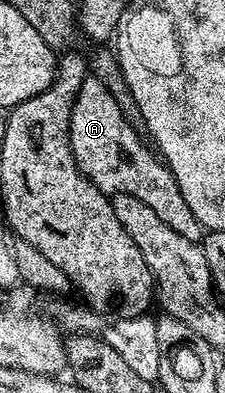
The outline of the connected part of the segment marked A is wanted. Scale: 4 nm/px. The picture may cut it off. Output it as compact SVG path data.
M87 75L75 98L69 118L69 145L79 170L90 182L99 186L102 192L139 198L139 202L151 206L151 210L155 210L155 214L159 214L159 218L163 218L163 222L167 222L167 226L171 226L175 234L183 234L183 238L194 242L200 241L203 236L201 224L195 218L195 214L191 214L191 206L183 202L183 194L172 172L159 159L158 153L141 141L140 134L133 127L135 127L134 121L125 117L125 111L121 109L119 102L115 102L111 90L107 90L107 86L103 86L103 82L97 76Z

